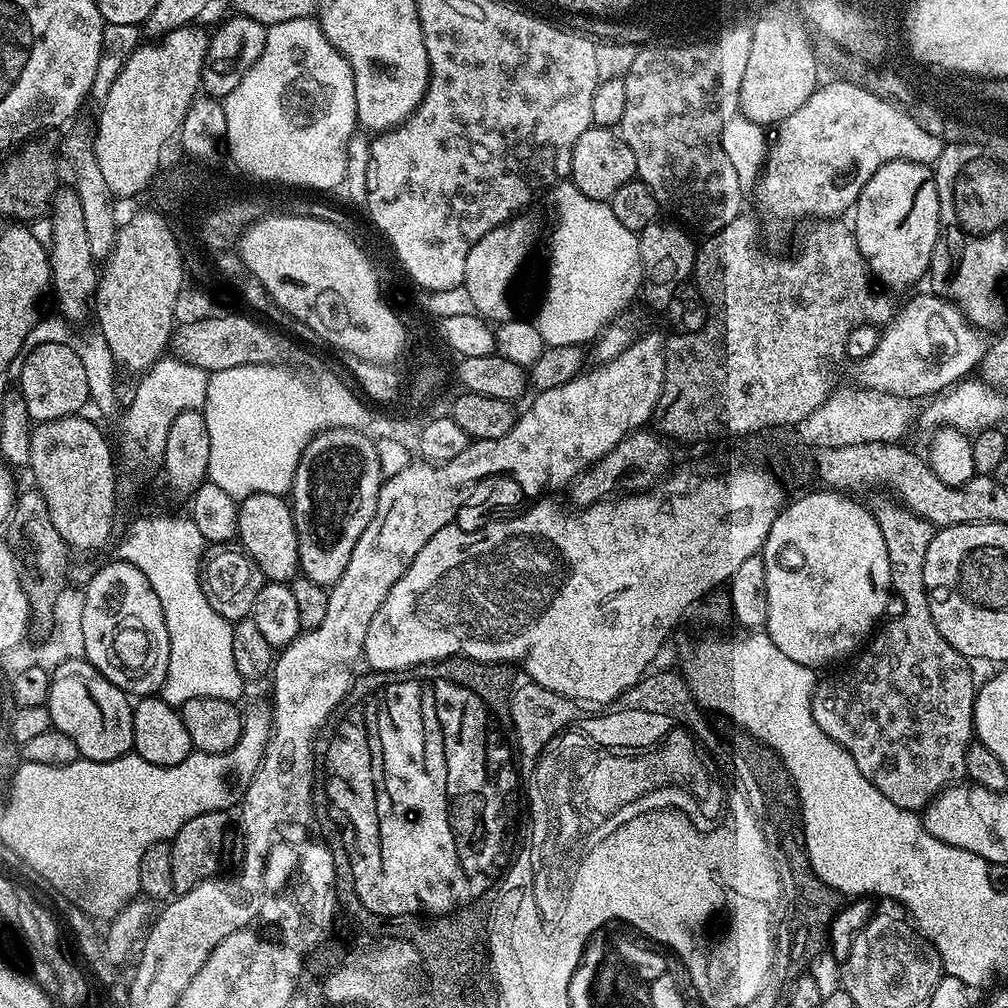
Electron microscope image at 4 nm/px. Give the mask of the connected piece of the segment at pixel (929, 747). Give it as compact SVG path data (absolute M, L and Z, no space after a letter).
M892 500L874 508L874 515L878 530L882 530L882 542L886 542L886 554L892 563L892 591L902 598L906 611L899 618L888 620L871 637L867 647L851 661L852 668L837 676L828 676L825 680L823 677L817 683L812 691L812 713L822 734L841 744L850 758L854 758L854 766L858 766L864 777L878 786L878 790L882 790L882 794L886 794L894 806L919 813L945 788L951 788L965 779L968 770L966 754L974 742L972 707L976 701L977 685L972 684L969 661L958 654L958 650L954 650L954 646L950 646L942 634L938 634L938 626L934 626L934 617L930 615L926 578L922 578L922 570L926 550L934 535L934 526L926 518L914 515L903 504Z

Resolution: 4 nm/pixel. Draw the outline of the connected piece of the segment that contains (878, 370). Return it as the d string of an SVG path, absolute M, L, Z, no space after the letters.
M927 295L916 296L913 300L906 301L904 309L901 312L899 309L894 318L887 321L886 327L881 331L878 346L874 346L874 354L870 354L865 360L855 365L857 385L884 391L902 400L920 402L925 398L932 398L943 393L979 369L986 347L985 333L975 328L965 318L964 312L957 304L951 304L942 296Z

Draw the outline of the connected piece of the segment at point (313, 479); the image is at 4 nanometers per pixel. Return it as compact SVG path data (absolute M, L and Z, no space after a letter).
M325 428L312 437L306 450L302 450L290 493L294 530L298 534L300 572L310 578L310 582L318 582L318 586L323 588L331 589L338 578L342 578L346 562L350 562L350 554L354 554L358 538L362 538L362 530L366 530L366 526L370 526L370 518L374 518L380 487L386 479L384 464L380 461L376 445L377 441L359 428Z

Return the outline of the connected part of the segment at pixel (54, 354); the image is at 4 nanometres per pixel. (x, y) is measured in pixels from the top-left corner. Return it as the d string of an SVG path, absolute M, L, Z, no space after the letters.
M46 342L37 348L29 348L19 361L19 368L18 391L26 402L26 410L32 415L33 421L57 420L85 411L84 403L87 405L90 400L86 366L82 366L82 358L78 358L76 349L71 343Z

